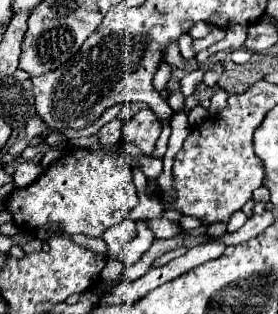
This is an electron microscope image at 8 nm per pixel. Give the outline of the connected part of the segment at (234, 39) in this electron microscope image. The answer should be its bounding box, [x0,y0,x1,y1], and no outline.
[196,24,248,63]

